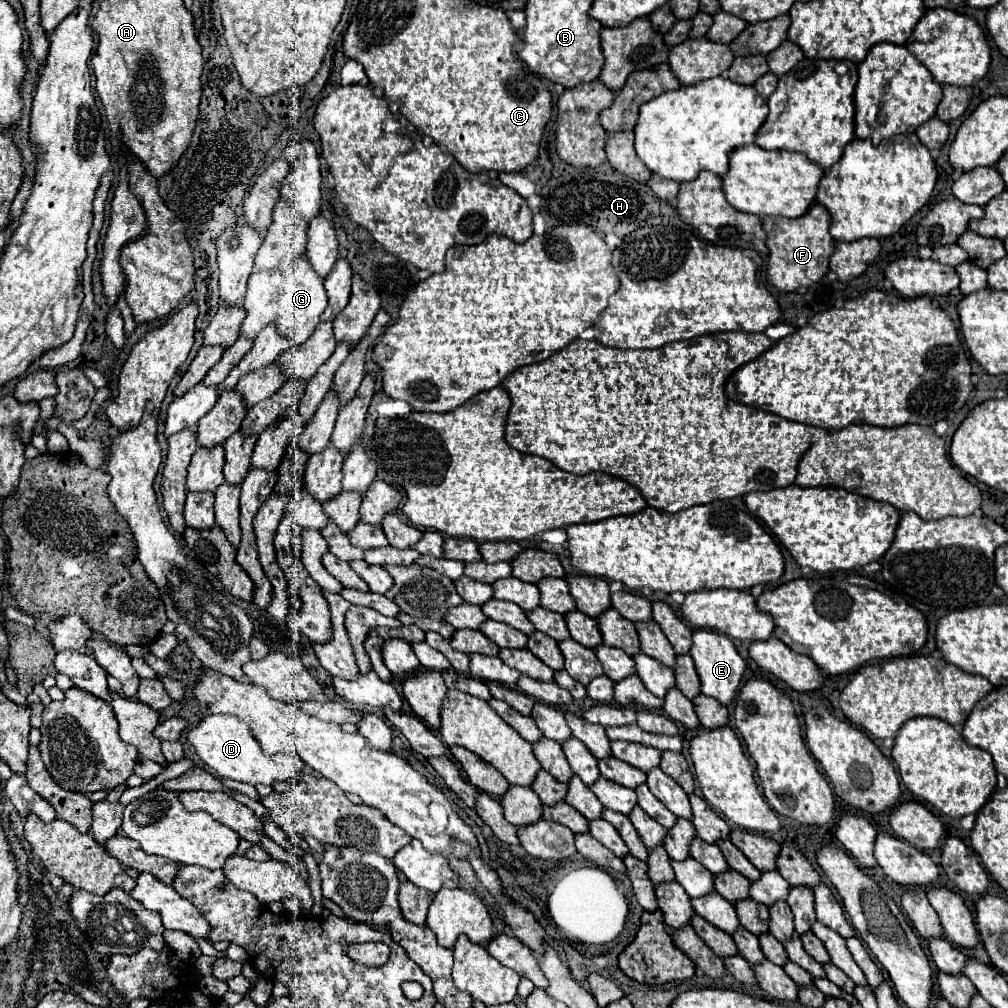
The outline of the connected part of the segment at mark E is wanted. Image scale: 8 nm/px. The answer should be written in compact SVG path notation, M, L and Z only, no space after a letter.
M695 629L693 631L693 647L691 647L691 657L697 667L697 675L701 679L701 693L707 697L717 699L721 705L729 705L735 699L735 693L739 691L745 675L745 661L737 653L735 645L731 639L725 635L719 635L715 631L705 631L705 629Z

